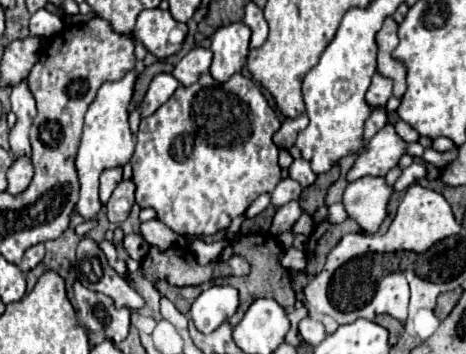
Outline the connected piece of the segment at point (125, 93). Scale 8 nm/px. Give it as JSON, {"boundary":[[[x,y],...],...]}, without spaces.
{"boundary":[[[128,72],[122,80],[116,82],[104,82],[90,104],[82,130],[80,148],[76,152],[76,170],[80,178],[80,200],[78,200],[78,212],[82,218],[92,220],[102,208],[102,202],[98,198],[98,176],[106,168],[124,166],[134,152],[134,136],[128,126],[128,104],[134,92],[136,84],[136,72]]]}

